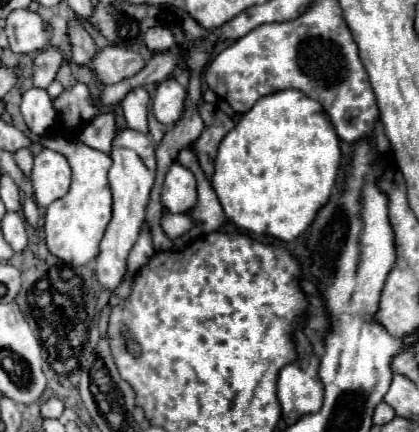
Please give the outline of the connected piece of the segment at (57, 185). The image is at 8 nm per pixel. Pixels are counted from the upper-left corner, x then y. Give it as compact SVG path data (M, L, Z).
M42 149L34 157L32 185L36 203L48 207L52 201L64 197L70 187L70 165L68 159L52 149Z

